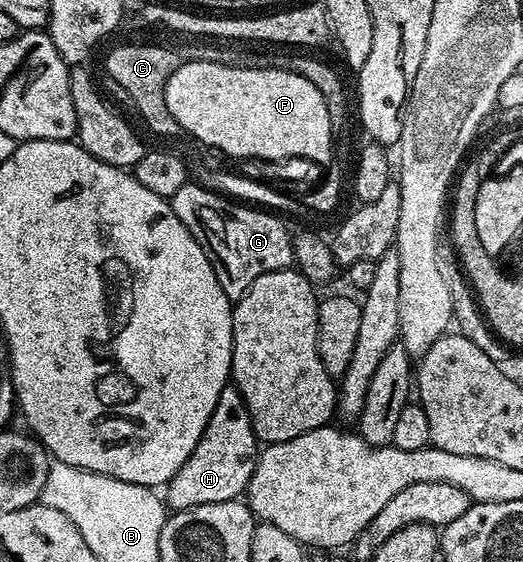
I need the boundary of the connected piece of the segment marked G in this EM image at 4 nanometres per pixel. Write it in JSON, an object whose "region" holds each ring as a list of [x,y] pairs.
{"region":[[[194,182],[187,183],[184,189],[185,196],[195,218],[202,223],[202,228],[206,231],[204,240],[213,259],[220,265],[225,279],[231,285],[239,284],[239,289],[245,290],[252,281],[260,278],[260,274],[289,268],[295,263],[295,237],[290,236],[285,222],[282,221],[285,219],[281,215],[246,202],[239,202],[206,186],[197,188]]]}

